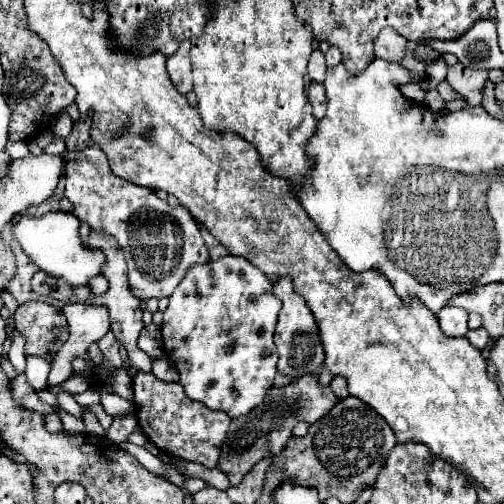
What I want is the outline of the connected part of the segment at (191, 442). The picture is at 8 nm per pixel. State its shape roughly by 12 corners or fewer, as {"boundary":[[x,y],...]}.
{"boundary":[[139,371],[139,427],[159,451],[217,467],[231,421]]}

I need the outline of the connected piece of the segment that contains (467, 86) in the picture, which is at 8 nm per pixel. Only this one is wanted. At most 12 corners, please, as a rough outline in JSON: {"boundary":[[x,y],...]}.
{"boundary":[[449,67],[447,83],[470,106],[481,105],[487,71]]}

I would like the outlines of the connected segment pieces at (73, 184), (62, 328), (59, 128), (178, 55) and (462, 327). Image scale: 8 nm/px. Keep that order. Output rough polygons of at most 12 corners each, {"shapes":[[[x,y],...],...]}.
{"shapes":[[[67,153],[73,215],[119,241],[137,299],[209,261],[191,213]],[[21,303],[25,355],[53,359],[69,337],[59,307]],[[65,109],[53,119],[53,133],[67,137],[73,121]],[[181,47],[167,59],[167,73],[179,93],[193,89],[189,49]],[[445,307],[437,315],[445,335],[465,335],[467,311]]]}

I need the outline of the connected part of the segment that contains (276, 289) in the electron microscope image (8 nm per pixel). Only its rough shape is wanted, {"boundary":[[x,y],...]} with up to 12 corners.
{"boundary":[[289,277],[273,279],[281,299],[277,369],[317,373],[325,361],[319,329]]}

